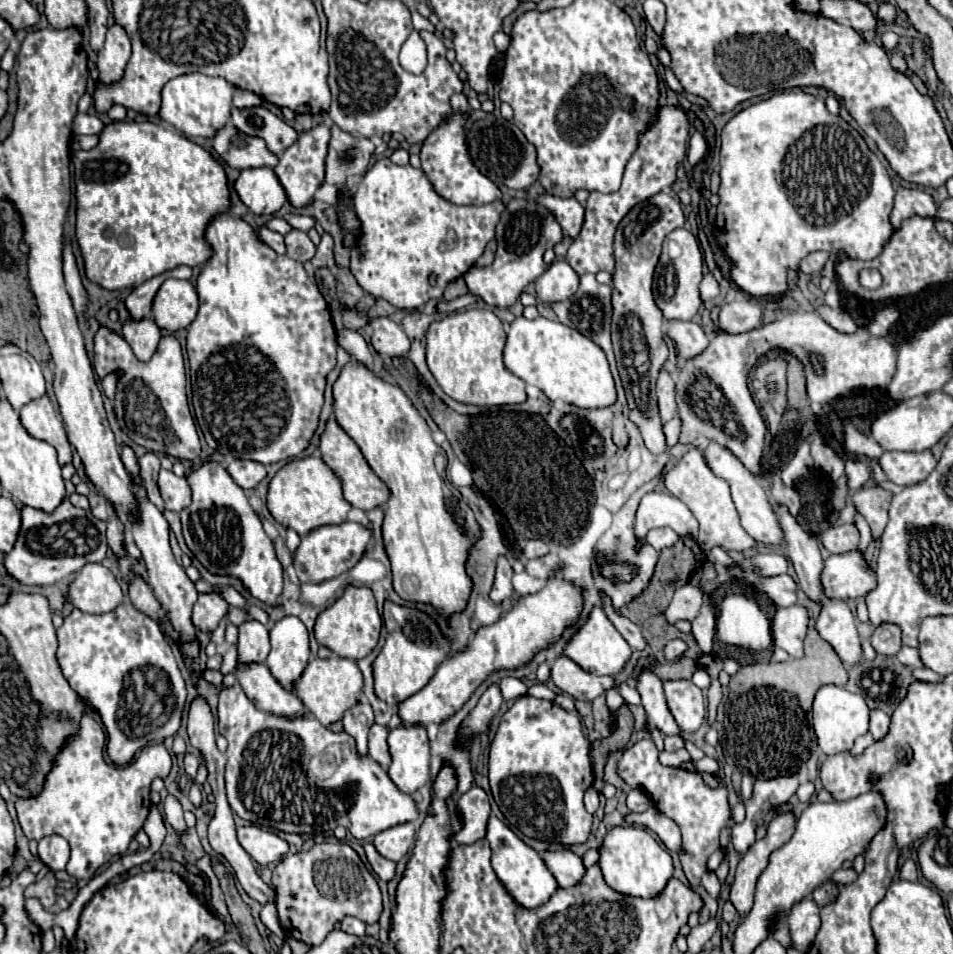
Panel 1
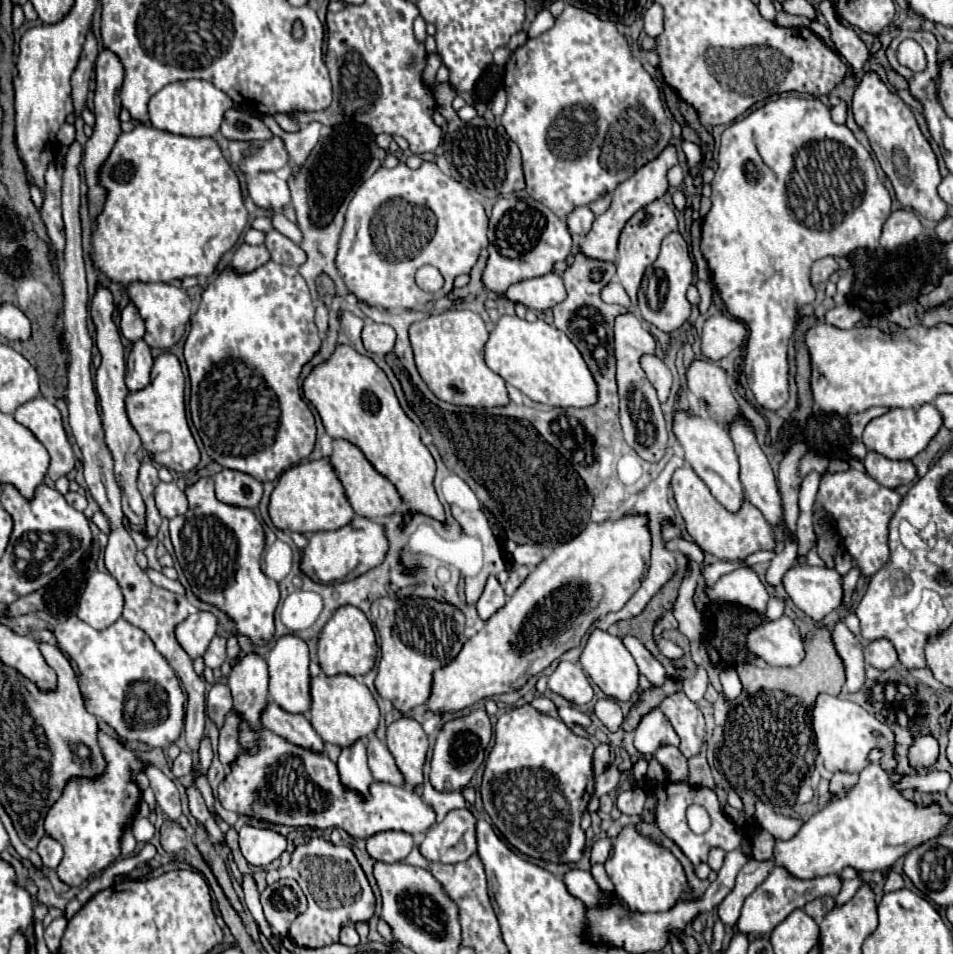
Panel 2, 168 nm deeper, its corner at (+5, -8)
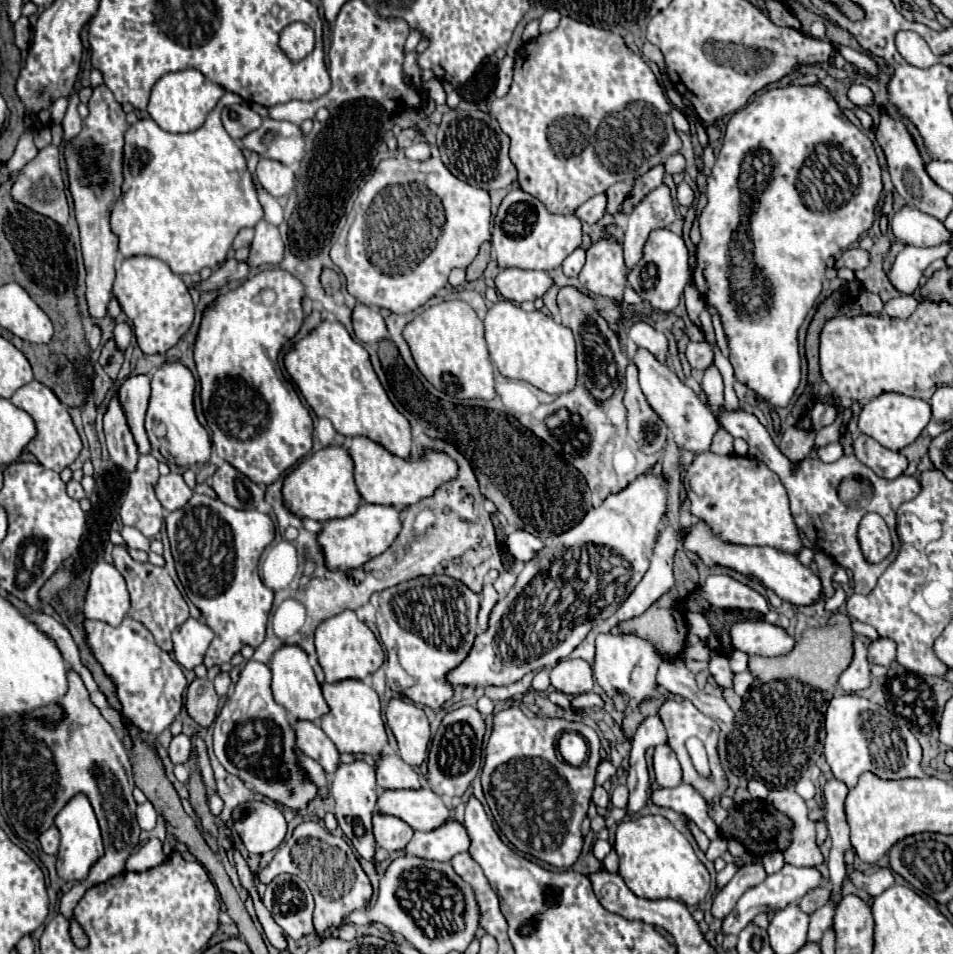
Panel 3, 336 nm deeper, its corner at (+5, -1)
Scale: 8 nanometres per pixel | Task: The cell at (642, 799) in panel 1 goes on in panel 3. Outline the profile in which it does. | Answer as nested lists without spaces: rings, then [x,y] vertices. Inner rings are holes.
[[[616,785],[616,789],[612,791],[610,801],[612,801],[614,807],[626,809],[626,803],[628,803],[628,789],[626,789],[626,785]]]

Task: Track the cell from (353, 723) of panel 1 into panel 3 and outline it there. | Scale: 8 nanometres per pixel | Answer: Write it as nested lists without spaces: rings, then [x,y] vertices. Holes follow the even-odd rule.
[[[354,761],[350,765],[340,763],[330,793],[334,797],[334,815],[338,819],[338,825],[342,827],[344,835],[352,841],[352,845],[356,847],[356,851],[370,861],[372,865],[376,865],[376,841],[372,835],[372,811],[376,809],[376,799],[378,799],[378,789],[376,789],[376,777],[374,777],[374,769],[364,763],[364,761]]]

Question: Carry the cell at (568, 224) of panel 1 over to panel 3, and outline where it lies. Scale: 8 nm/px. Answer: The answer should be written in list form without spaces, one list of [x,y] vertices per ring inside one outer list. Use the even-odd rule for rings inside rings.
[[[600,193],[600,195],[594,195],[590,197],[586,203],[582,203],[578,209],[576,209],[576,215],[586,221],[586,223],[596,223],[602,219],[602,215],[606,213],[606,193]]]

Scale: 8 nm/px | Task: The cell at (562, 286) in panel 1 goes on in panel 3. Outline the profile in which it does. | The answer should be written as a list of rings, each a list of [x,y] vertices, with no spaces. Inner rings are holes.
[[[502,269],[494,277],[494,283],[504,299],[522,303],[522,301],[534,301],[542,297],[552,287],[554,281],[546,271]]]

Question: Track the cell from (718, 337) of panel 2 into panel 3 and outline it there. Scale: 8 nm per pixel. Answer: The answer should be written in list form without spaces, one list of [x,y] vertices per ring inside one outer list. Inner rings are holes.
[[[706,339],[700,341],[700,343],[688,343],[688,347],[686,347],[686,359],[688,359],[688,363],[690,363],[692,369],[704,371],[714,361],[714,349],[710,347],[710,343]]]

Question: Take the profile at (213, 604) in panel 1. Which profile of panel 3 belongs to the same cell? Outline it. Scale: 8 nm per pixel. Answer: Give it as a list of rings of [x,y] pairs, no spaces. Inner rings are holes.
[[[188,619],[172,633],[176,661],[186,669],[194,669],[204,661],[212,637],[214,633],[208,625],[200,623],[198,619]]]

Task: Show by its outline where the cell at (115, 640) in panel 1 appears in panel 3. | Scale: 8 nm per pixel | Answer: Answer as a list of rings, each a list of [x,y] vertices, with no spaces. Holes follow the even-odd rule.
[[[126,617],[120,627],[110,627],[102,621],[84,621],[88,643],[102,663],[104,671],[116,683],[116,693],[122,703],[122,713],[142,731],[160,735],[170,727],[174,717],[182,709],[182,695],[186,689],[186,677],[180,665],[162,651],[152,633],[138,621]]]

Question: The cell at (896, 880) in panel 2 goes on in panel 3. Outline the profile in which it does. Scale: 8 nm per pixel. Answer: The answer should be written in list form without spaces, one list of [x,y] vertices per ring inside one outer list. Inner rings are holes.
[[[886,867],[886,869],[878,869],[876,873],[872,875],[864,875],[864,873],[850,873],[850,879],[856,887],[864,889],[870,897],[878,897],[882,891],[886,891],[890,885],[894,885],[894,875],[892,871]]]

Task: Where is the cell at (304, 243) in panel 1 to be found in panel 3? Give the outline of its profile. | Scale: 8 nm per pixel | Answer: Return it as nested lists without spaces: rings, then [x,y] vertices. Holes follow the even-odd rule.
[[[260,221],[254,227],[254,241],[250,245],[250,255],[248,255],[248,265],[250,269],[256,269],[260,265],[276,265],[284,257],[284,243],[280,239],[278,227]]]

